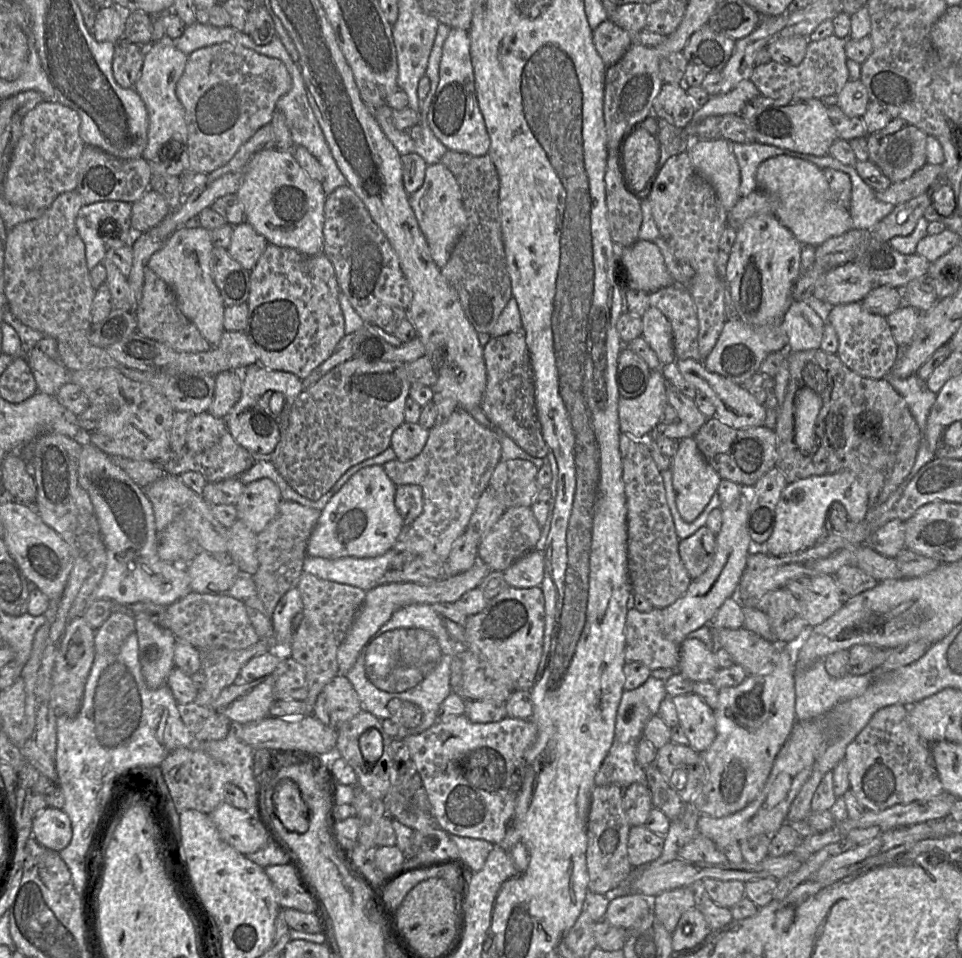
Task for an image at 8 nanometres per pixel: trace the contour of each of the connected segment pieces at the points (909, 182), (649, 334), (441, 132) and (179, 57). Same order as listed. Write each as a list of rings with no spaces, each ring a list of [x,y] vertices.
[[[926,163],[910,178],[899,183],[892,183],[884,191],[876,191],[876,197],[883,202],[894,206],[908,202],[923,193],[934,183],[942,170],[940,164]]]
[[[650,306],[641,319],[642,336],[656,353],[661,364],[676,361],[672,327],[666,316],[659,309]]]
[[[459,28],[450,29],[443,45],[439,82],[426,120],[434,135],[448,150],[473,156],[488,154],[490,137],[476,97],[468,31]]]
[[[165,38],[146,48],[141,73],[134,86],[148,111],[147,144],[142,153],[147,161],[161,159],[165,151],[178,151],[188,137],[185,109],[176,95],[176,84],[183,74],[188,55],[180,51],[173,41]]]

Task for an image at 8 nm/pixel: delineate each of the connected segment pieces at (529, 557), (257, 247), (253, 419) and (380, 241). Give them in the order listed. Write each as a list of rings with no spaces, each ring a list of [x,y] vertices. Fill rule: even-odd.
[[[531,550],[505,569],[504,578],[515,588],[540,587],[544,578],[545,553]]]
[[[249,223],[233,226],[231,242],[227,249],[229,255],[243,268],[251,271],[265,250],[268,241]]]
[[[258,362],[255,364],[251,364],[242,370],[235,370],[235,371],[240,371],[241,376],[242,376],[241,396],[239,400],[236,402],[236,404],[232,407],[230,412],[227,414],[227,416],[223,419],[226,422],[228,431],[230,432],[230,434],[232,435],[236,443],[244,447],[252,455],[255,461],[269,459],[271,453],[274,451],[275,447],[277,446],[280,440],[283,430],[287,426],[291,406],[293,405],[298,395],[304,389],[302,385],[302,380],[298,378],[296,375],[289,373],[289,372],[279,371],[279,370],[268,370],[264,368],[263,366],[261,366]]]
[[[348,184],[339,186],[326,197],[323,237],[323,253],[334,266],[339,288],[366,325],[372,324],[373,312],[379,305],[408,309],[412,291],[399,258],[363,201]]]

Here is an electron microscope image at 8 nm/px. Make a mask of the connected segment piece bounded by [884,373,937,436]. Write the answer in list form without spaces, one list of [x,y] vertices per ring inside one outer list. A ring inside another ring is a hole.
[[[889,373],[884,379],[890,382],[893,388],[904,398],[924,436],[927,419],[936,401],[937,394],[932,392],[928,388],[926,381],[920,379],[916,374],[907,378],[898,378]]]

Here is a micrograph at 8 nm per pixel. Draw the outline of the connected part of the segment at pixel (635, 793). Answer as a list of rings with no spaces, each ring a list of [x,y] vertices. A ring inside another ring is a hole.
[[[633,783],[625,788],[623,808],[631,827],[644,825],[653,808],[649,787],[640,783]]]

